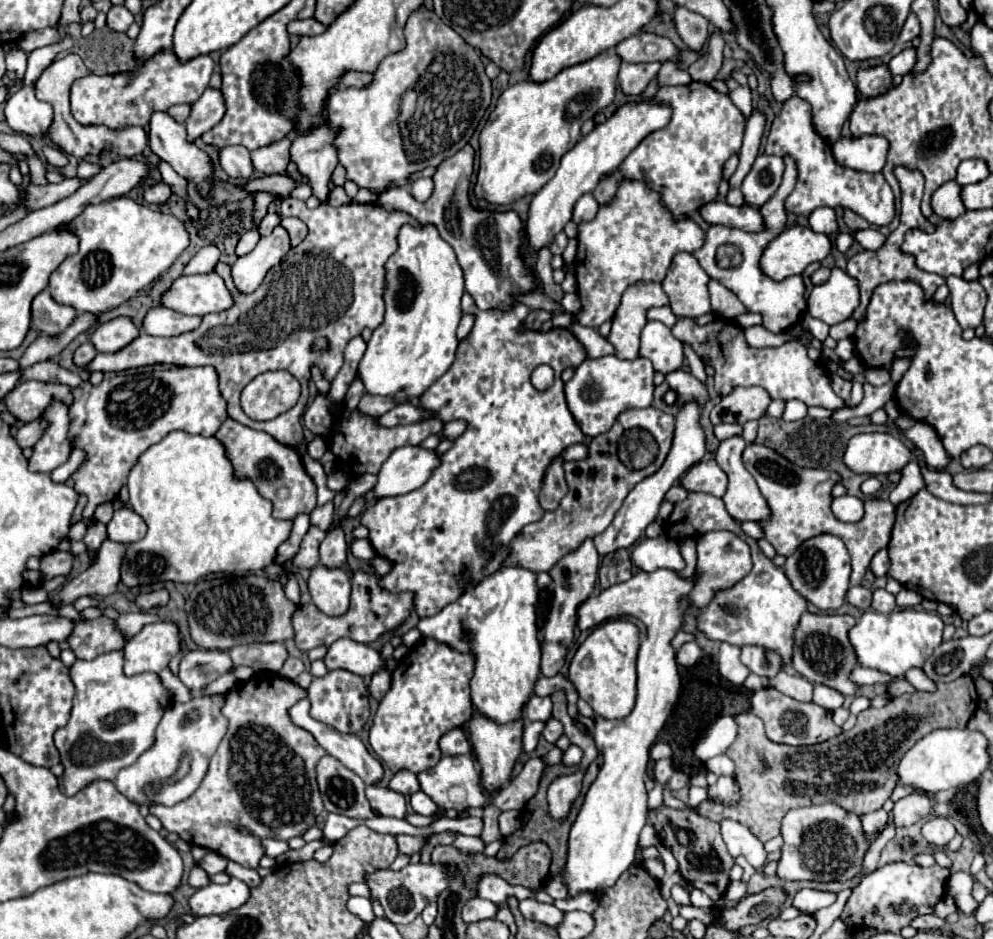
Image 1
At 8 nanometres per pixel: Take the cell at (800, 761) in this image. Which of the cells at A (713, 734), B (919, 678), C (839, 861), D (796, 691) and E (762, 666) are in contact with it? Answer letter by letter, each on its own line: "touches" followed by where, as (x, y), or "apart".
A: touches (736, 734)
B: touches (928, 692)
C: touches (817, 804)
D: apart
E: apart

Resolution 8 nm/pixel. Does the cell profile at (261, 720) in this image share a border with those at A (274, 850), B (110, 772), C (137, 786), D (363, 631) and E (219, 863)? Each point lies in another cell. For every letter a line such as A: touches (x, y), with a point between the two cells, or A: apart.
A: touches (271, 838)
B: apart
C: touches (208, 764)
D: apart
E: touches (221, 853)

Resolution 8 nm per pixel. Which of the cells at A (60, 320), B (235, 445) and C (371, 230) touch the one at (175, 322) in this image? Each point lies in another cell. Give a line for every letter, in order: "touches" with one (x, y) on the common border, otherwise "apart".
A: apart
B: apart
C: touches (172, 335)

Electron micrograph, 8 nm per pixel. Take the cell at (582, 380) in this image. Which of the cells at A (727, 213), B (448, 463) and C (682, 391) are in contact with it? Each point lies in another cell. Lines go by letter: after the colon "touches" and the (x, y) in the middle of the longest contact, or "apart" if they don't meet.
A: apart
B: touches (572, 414)
C: touches (653, 395)

